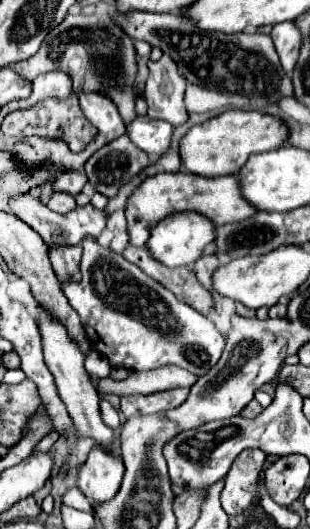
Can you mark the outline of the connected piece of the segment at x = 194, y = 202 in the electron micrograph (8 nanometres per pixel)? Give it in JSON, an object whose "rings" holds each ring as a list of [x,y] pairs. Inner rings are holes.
{"rings":[[[177,171],[177,173],[159,173],[153,177],[147,177],[127,199],[125,205],[125,219],[127,219],[127,233],[129,243],[135,247],[143,247],[149,239],[149,231],[155,223],[159,223],[163,217],[179,211],[197,211],[203,213],[207,219],[211,219],[215,225],[227,225],[235,221],[249,219],[257,213],[255,207],[251,207],[239,191],[239,179],[237,175],[225,175],[225,177],[199,177],[193,173]]]}

